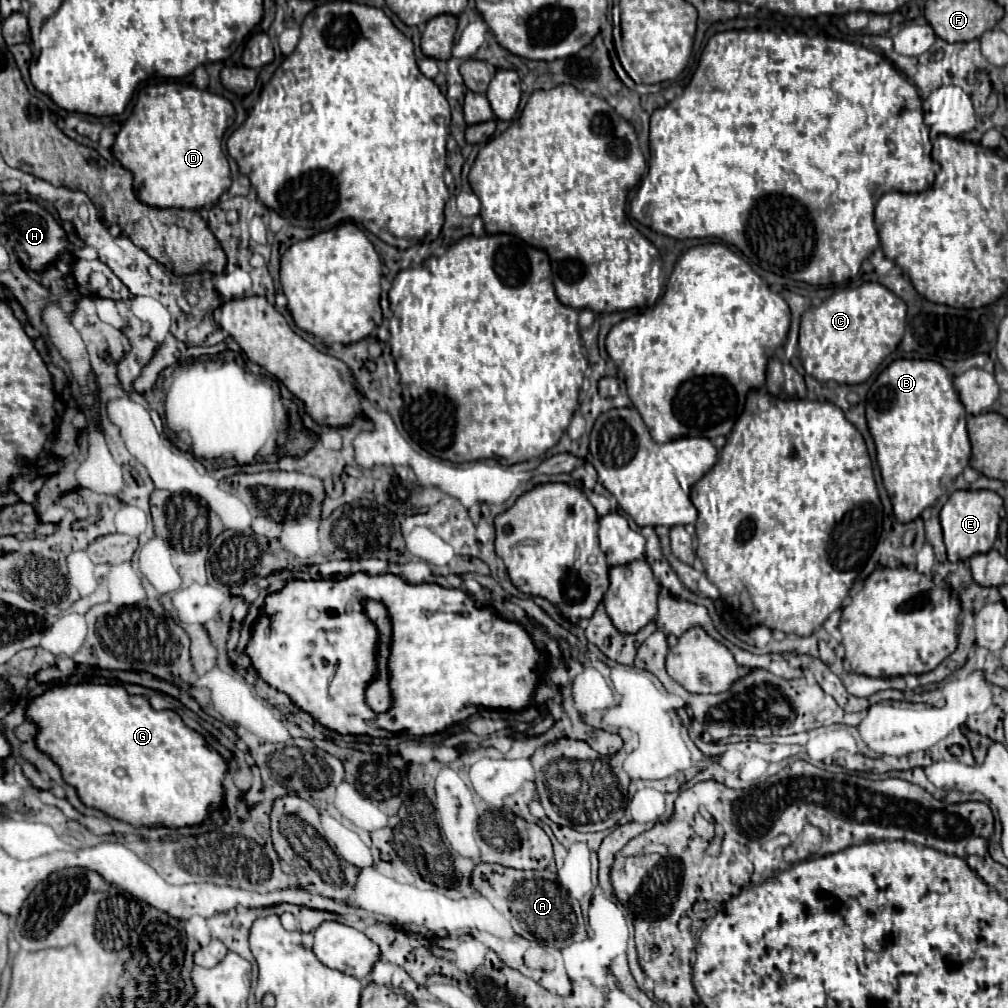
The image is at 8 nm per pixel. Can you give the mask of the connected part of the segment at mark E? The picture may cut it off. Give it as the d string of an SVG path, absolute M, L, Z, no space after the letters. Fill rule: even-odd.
M956 491L950 495L946 505L940 511L940 523L944 533L944 545L948 551L950 563L968 561L976 553L986 553L992 549L998 535L998 511L1002 499L994 491Z

